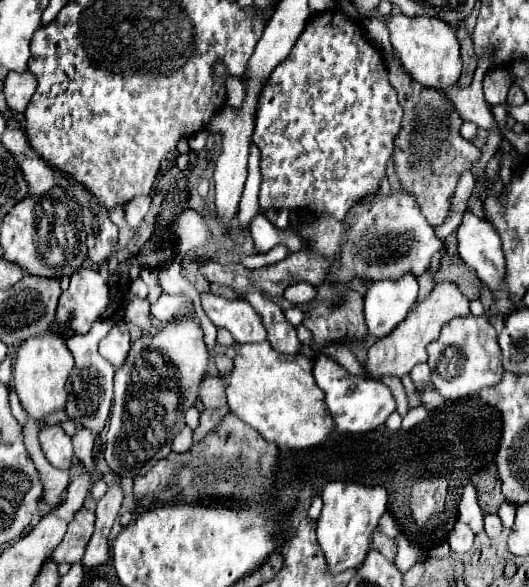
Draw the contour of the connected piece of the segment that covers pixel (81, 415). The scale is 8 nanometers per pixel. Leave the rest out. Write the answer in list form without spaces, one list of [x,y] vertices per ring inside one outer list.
[[[98,320],[94,322],[94,326],[90,328],[88,334],[74,334],[68,340],[68,348],[74,354],[74,362],[76,362],[76,372],[80,374],[80,390],[70,390],[70,398],[66,404],[66,414],[78,424],[84,426],[92,432],[100,432],[106,426],[106,420],[110,416],[110,404],[112,404],[112,384],[114,384],[114,366],[110,366],[110,362],[106,362],[106,358],[102,358],[98,354],[98,342],[106,336],[106,332],[112,328],[114,322],[110,320]]]

